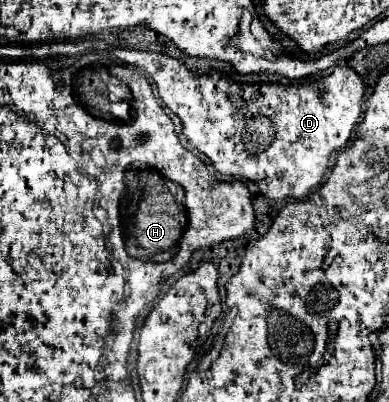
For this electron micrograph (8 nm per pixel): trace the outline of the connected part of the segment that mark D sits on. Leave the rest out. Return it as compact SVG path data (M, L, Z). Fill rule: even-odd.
M122 50L118 52L124 64L144 70L154 80L160 100L182 120L182 132L196 150L208 156L220 174L242 176L258 184L258 190L268 200L306 198L322 180L330 154L346 146L352 128L360 118L364 96L362 78L348 66L336 66L334 72L318 82L308 84L236 84L220 72L212 76L194 76L176 58L150 51Z

